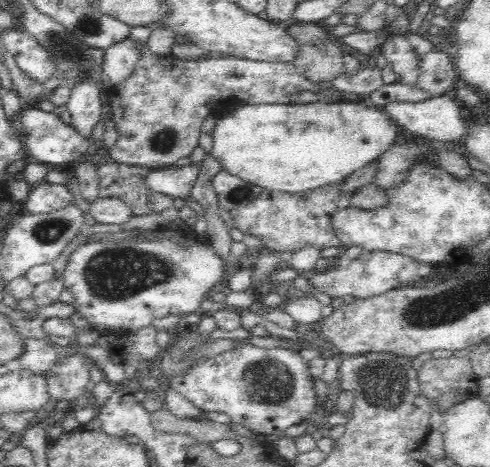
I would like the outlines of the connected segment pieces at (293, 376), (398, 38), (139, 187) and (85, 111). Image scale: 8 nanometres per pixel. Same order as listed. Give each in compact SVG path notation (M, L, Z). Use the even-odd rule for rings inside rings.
M235 337L233 338L233 341L236 342L236 345L228 351L212 356L207 360L200 360L199 363L192 364L190 368L185 372L182 372L182 374L172 376L172 378L169 379L170 386L172 386L174 391L178 391L180 395L184 396L195 408L198 408L203 415L208 412L211 414L224 414L228 418L228 421L238 423L256 435L276 436L277 438L285 436L285 430L287 428L306 421L308 416L310 416L310 413L314 412L318 406L318 397L316 397L315 392L316 380L311 377L310 372L308 371L308 361L302 358L299 350L284 349L284 347L259 347L254 344L245 343L243 342L244 339L236 339Z
M390 35L378 49L388 59L395 74L400 74L401 83L408 87L416 87L418 68L421 58L414 52L404 35Z
M106 158L105 163L96 168L96 175L100 178L99 198L122 200L134 215L146 214L151 193L144 176L150 171L146 167L118 164Z
M84 75L72 88L71 97L66 104L71 121L81 135L88 138L96 125L100 123L102 114L102 102L100 101L100 89L98 85Z

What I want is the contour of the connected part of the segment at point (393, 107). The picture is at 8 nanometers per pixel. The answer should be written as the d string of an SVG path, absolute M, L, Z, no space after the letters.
M452 94L430 97L420 102L390 102L382 106L382 111L398 125L398 128L412 132L416 136L424 136L430 140L440 140L448 144L460 145L464 140L464 119L460 114L462 105L458 104Z

